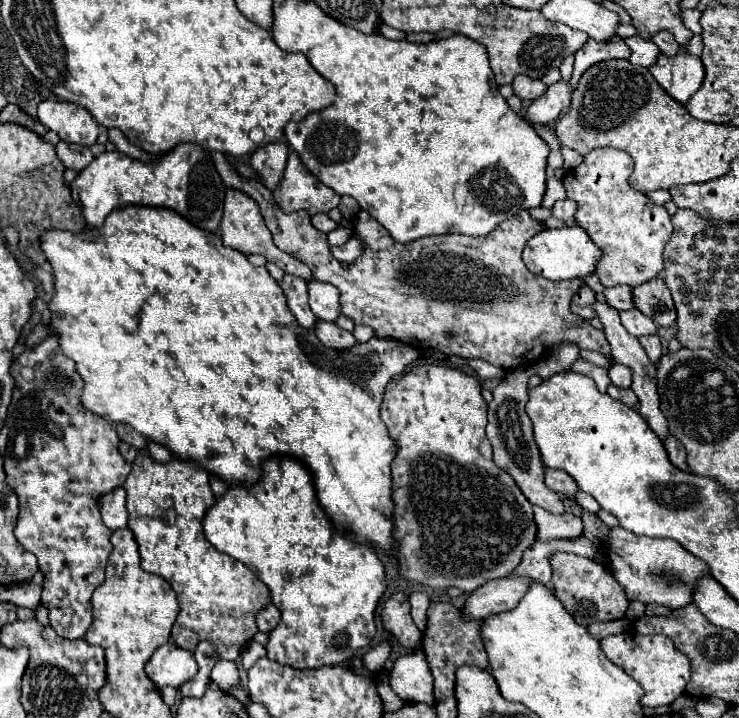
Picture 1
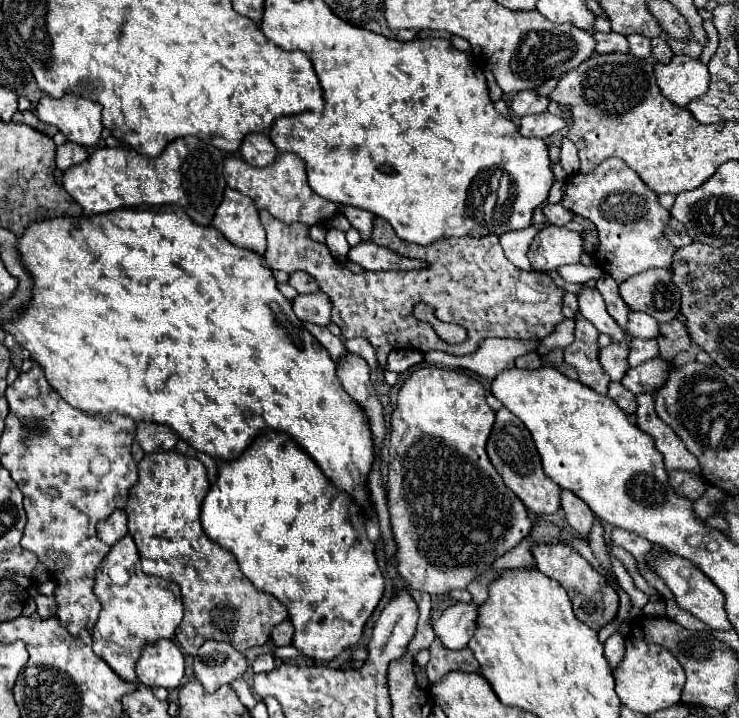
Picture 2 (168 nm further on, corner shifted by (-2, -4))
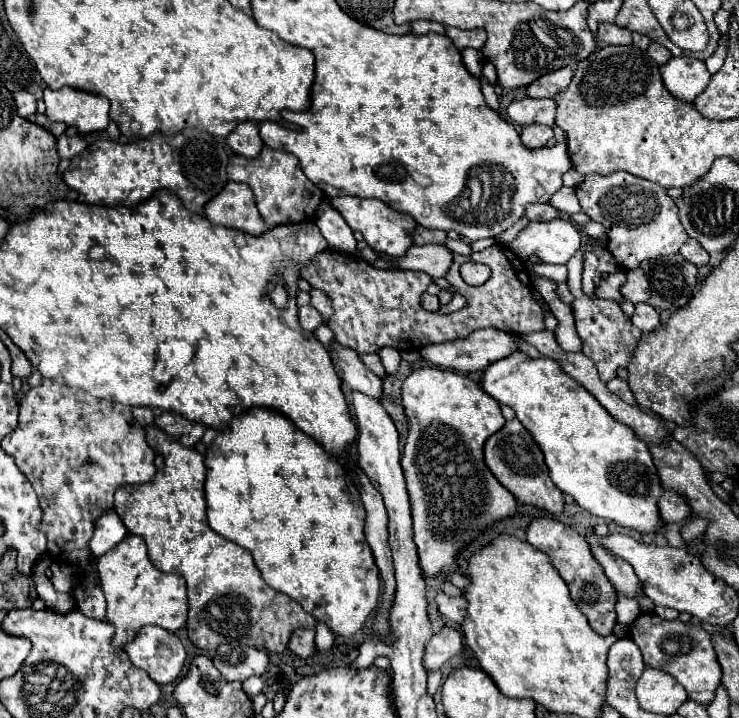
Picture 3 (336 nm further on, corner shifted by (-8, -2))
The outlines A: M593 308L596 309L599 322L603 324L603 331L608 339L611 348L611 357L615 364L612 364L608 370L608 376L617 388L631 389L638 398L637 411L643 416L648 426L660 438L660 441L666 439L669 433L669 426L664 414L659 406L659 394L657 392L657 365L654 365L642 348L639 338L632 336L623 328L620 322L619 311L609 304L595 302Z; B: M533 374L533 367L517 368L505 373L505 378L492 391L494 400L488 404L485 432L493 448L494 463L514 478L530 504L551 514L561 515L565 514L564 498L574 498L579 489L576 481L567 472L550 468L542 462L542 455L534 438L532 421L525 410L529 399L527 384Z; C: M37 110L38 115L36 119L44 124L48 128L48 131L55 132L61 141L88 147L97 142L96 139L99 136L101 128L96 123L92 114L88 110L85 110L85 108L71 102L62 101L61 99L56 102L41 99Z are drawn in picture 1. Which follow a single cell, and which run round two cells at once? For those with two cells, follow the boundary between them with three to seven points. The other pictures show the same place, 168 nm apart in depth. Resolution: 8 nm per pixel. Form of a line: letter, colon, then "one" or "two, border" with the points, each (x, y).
A: two, border (615, 363), (623, 364), (631, 372), (631, 388)
B: two, border (545, 466), (543, 481), (563, 498)
C: one

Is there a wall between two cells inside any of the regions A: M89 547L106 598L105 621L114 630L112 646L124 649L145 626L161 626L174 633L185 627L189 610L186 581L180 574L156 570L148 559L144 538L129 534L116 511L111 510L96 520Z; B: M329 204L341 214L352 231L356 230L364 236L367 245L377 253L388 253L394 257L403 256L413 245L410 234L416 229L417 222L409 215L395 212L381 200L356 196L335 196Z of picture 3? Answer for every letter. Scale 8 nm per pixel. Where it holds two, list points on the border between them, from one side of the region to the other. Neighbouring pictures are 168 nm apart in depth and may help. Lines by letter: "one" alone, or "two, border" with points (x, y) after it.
A: two, border (128, 534), (112, 547), (95, 559)
B: one

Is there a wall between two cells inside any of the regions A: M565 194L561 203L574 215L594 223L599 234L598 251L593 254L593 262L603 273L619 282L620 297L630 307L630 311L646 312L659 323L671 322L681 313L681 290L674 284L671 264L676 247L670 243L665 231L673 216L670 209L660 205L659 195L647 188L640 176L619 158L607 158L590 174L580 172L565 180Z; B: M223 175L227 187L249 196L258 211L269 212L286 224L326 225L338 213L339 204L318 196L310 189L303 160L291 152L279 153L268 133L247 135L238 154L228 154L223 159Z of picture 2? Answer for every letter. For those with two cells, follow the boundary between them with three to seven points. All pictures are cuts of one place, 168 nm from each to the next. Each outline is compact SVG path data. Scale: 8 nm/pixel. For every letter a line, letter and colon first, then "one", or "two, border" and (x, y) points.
A: two, border (670, 268), (650, 267), (619, 283)
B: two, border (278, 152), (270, 163), (262, 166), (248, 163), (237, 154)

